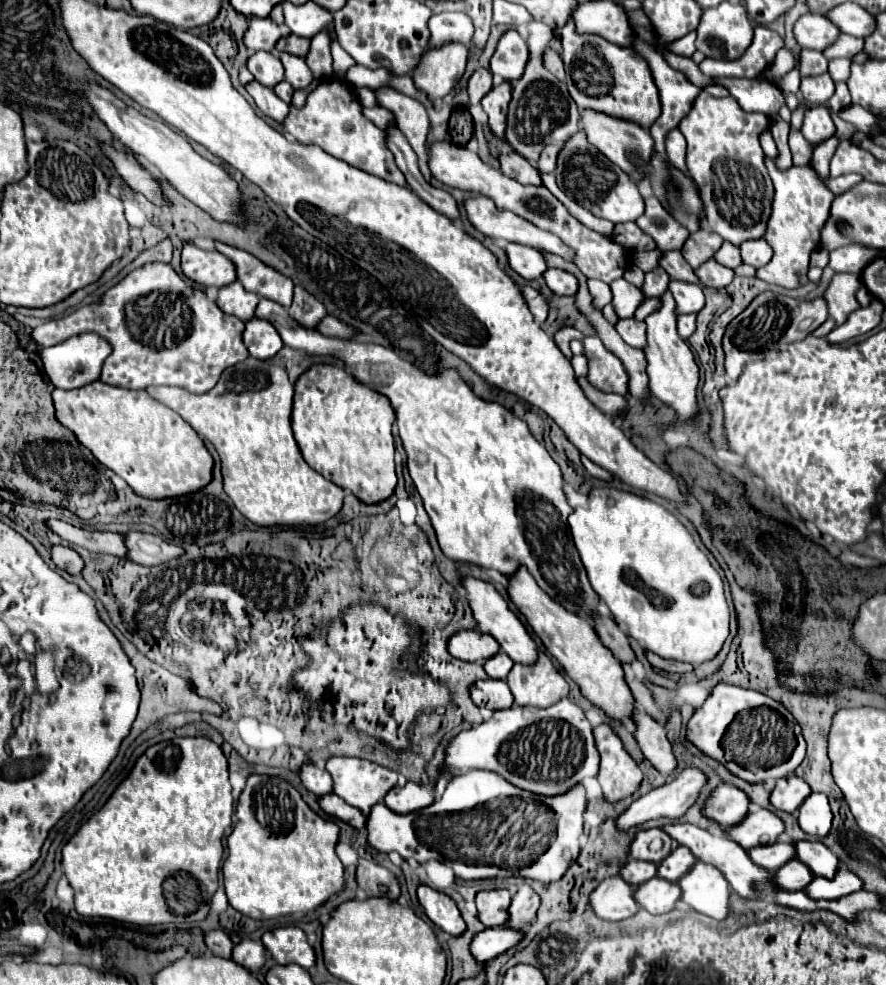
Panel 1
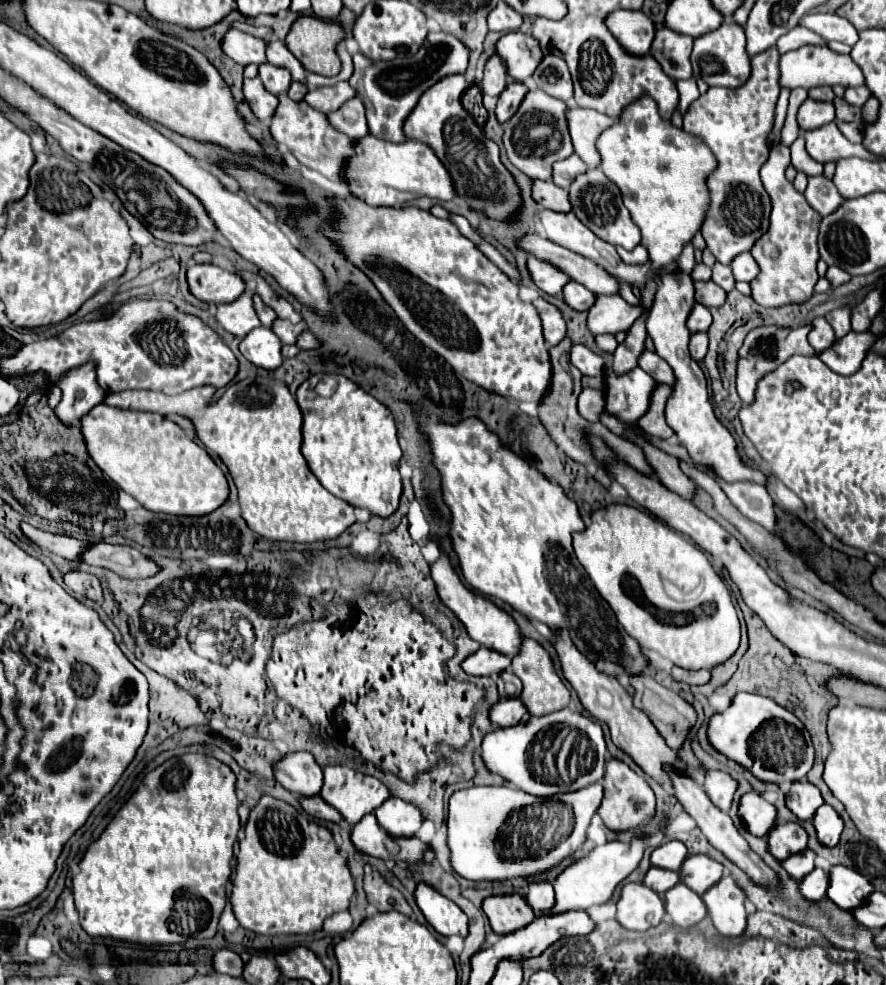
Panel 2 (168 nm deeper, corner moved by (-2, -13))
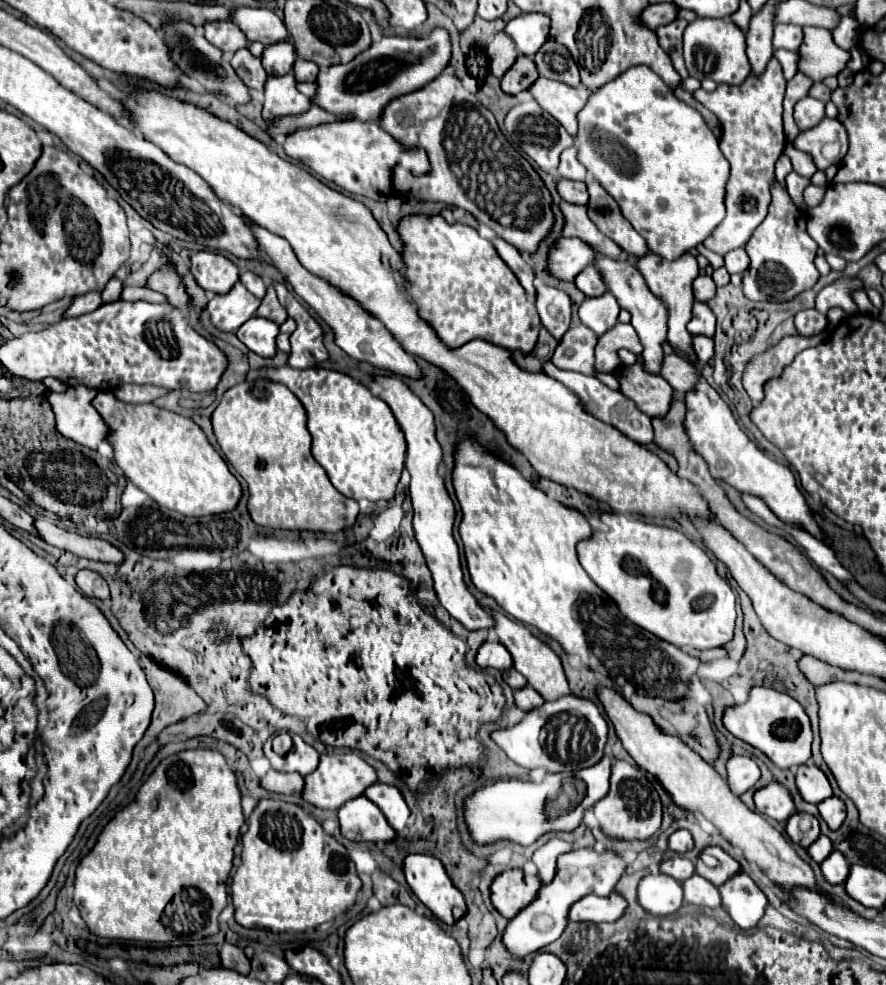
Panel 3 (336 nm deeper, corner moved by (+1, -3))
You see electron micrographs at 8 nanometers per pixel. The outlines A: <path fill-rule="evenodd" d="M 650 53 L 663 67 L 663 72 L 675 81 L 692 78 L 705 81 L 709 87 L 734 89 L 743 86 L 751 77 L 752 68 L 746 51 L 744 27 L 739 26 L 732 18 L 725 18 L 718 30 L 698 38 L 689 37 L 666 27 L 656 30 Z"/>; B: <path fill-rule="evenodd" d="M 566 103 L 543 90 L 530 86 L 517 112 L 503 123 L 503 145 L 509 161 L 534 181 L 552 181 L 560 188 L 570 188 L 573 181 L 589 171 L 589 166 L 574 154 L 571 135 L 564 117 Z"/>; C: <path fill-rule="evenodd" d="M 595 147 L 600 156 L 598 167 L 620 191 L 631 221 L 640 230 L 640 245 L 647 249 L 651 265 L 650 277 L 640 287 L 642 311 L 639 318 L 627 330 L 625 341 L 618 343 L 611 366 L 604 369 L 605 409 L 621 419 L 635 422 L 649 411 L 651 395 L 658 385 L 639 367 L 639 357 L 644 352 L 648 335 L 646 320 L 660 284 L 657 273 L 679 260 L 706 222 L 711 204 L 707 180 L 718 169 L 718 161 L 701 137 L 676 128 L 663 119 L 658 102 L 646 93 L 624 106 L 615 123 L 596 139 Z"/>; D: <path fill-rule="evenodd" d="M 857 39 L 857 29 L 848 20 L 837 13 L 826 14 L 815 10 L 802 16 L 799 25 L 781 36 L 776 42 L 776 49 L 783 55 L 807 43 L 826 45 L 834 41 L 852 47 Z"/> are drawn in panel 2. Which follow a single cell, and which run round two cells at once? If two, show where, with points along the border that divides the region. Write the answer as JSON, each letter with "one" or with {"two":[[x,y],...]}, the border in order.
{"A":{"two":[[694,38],[689,57],[692,77]]},"B":{"two":[[573,154],[553,164],[552,180]]},"C":{"two":[[609,367],[616,376],[627,373],[633,368],[638,368]]},"D":{"two":[[799,25],[816,33],[826,43]]}}

